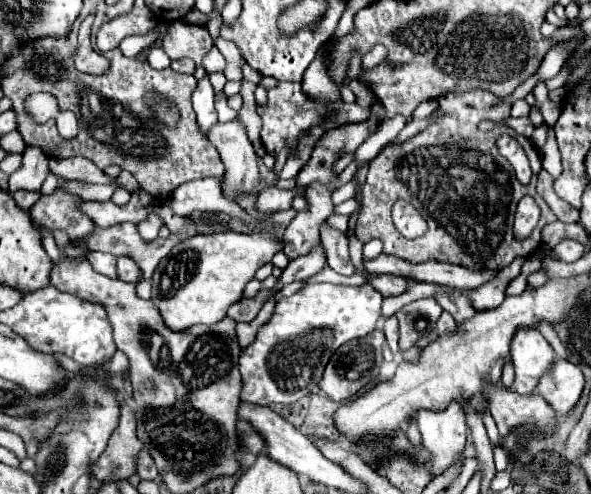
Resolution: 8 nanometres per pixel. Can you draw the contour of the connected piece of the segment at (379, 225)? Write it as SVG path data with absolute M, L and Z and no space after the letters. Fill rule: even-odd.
M470 90L464 94L446 94L440 100L440 110L442 116L432 118L432 124L420 132L418 136L414 136L412 140L400 144L400 146L386 146L372 162L370 162L370 170L362 188L362 212L358 214L358 222L356 222L356 236L366 244L372 238L380 238L384 242L384 254L392 254L398 256L402 260L408 260L412 264L418 262L426 262L426 260L438 260L438 262L450 262L450 264L458 264L464 266L468 270L502 270L504 266L508 266L514 258L518 256L530 256L536 254L542 248L542 240L540 240L540 232L546 224L556 222L556 216L552 214L552 210L548 208L548 204L544 202L544 198L536 192L536 174L542 170L542 162L540 156L536 152L536 148L530 144L528 138L514 134L512 130L508 130L502 120L510 116L510 104L500 104L494 106L494 102L500 100L494 94L488 94L486 90ZM480 120L492 120L498 126L492 132L480 132L478 130L478 122ZM500 134L508 134L512 138L518 140L518 144L524 148L530 166L532 166L532 182L528 186L520 184L514 176L512 166L508 164L508 160L504 156L500 156L498 148L496 148L496 138ZM522 196L532 196L540 210L540 224L534 228L534 234L530 234L524 240L518 240L512 232L514 228L514 212L516 206L520 202ZM396 200L408 200L414 204L414 208L424 216L424 220L428 222L428 232L426 236L414 238L414 240L406 240L394 226L392 226L392 204Z

